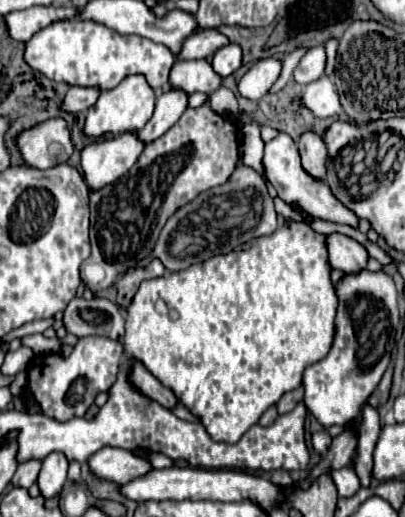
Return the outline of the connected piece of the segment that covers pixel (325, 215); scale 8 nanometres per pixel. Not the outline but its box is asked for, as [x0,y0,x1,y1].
[263,133,359,229]

